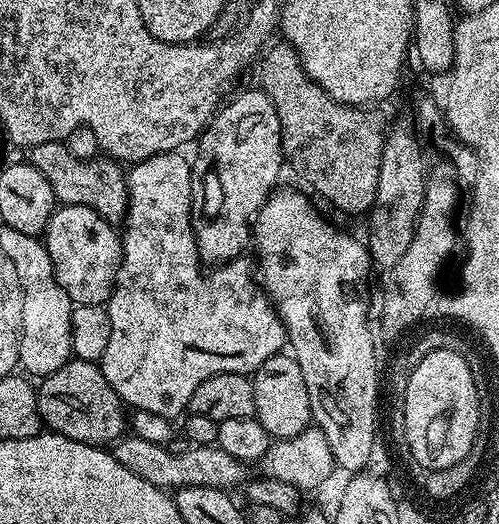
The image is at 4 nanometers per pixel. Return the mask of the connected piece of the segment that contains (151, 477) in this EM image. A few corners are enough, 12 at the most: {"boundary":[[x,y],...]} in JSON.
{"boundary":[[129,434],[116,461],[156,488],[242,485],[246,463],[217,445],[173,454]]}

